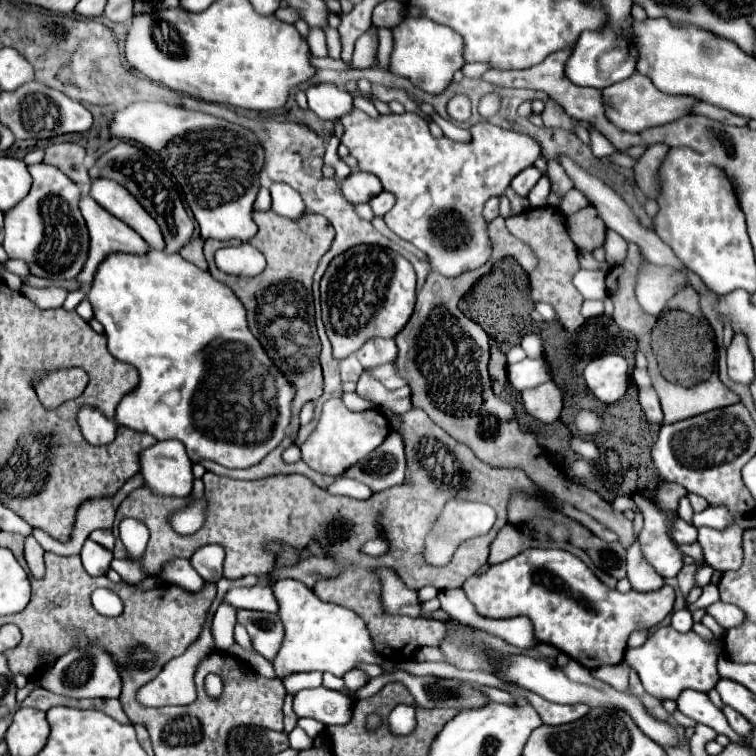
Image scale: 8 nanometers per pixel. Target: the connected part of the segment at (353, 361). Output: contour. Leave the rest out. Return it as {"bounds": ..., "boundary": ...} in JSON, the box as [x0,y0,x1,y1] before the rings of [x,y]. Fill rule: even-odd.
{"bounds":[341,354,363,382],"boundary":[[[353,354],[341,360],[341,380],[343,382],[347,382],[347,380],[357,382],[359,376],[361,376],[361,372],[363,372],[363,366],[359,364],[359,360]]]}

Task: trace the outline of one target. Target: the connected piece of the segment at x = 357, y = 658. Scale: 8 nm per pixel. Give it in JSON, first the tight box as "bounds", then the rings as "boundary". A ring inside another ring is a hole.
{"bounds":[273,578,385,678],"boundary":[[[285,578],[283,582],[277,580],[273,592],[279,602],[277,614],[285,626],[283,646],[273,660],[279,678],[293,672],[331,672],[341,678],[361,662],[379,666],[385,662],[379,650],[375,650],[365,622],[355,612],[319,600],[311,588],[291,578]]]}

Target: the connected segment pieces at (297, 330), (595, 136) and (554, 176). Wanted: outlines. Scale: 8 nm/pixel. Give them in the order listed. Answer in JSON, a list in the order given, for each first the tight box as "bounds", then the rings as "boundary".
[{"bounds":[205,210,335,440],"boundary":[[[253,210],[253,220],[259,226],[259,230],[251,238],[251,244],[259,248],[267,258],[267,266],[261,274],[251,278],[239,278],[221,272],[213,262],[213,254],[223,246],[223,242],[219,240],[205,240],[205,258],[209,262],[209,274],[215,280],[227,284],[235,292],[235,296],[243,302],[253,336],[263,344],[265,352],[271,356],[275,366],[289,378],[289,382],[297,390],[293,400],[293,418],[289,424],[289,434],[295,440],[299,424],[297,416],[301,406],[309,400],[317,400],[323,394],[323,376],[319,366],[321,342],[313,318],[311,282],[319,258],[331,248],[335,230],[331,230],[331,224],[317,214],[305,214],[299,220],[289,220],[277,216],[271,210],[267,212]]]},{"bounds":[589,128,615,158],"boundary":[[[591,128],[589,132],[591,132],[591,150],[595,156],[601,158],[601,156],[610,156],[615,152],[613,146],[603,138],[603,134],[599,134],[595,128]]]},{"bounds":[545,158,573,207],"boundary":[[[545,158],[547,161],[547,177],[551,183],[551,191],[547,198],[547,205],[559,207],[565,193],[573,188],[573,183],[567,176],[563,167],[553,159]]]}]

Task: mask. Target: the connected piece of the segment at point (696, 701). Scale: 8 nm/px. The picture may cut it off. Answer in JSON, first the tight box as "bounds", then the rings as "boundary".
{"bounds":[677,690,749,746],"boundary":[[[683,690],[683,694],[679,694],[679,698],[677,698],[677,706],[685,716],[693,718],[699,724],[711,726],[717,734],[725,734],[731,742],[745,744],[745,746],[749,744],[747,738],[743,738],[743,736],[739,736],[731,730],[731,726],[727,724],[725,714],[719,708],[715,708],[715,704],[707,698],[705,692]]]}

